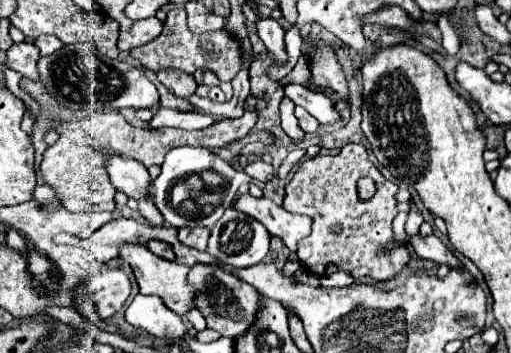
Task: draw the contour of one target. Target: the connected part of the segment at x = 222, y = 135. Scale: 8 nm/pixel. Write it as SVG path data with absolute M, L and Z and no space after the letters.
M108 111L108 113L88 113L84 119L76 121L56 121L52 129L60 135L58 141L44 151L44 159L40 165L42 177L46 185L50 185L54 191L58 191L58 197L62 199L62 205L72 211L114 211L114 187L108 179L108 173L102 169L102 155L100 149L108 147L120 155L140 161L147 168L150 165L160 165L166 157L166 153L174 147L224 147L230 141L242 139L250 133L250 129L256 125L258 113L256 111L244 111L238 119L220 119L210 129L200 131L184 131L174 127L160 127L160 129L136 129L132 127L120 113Z

